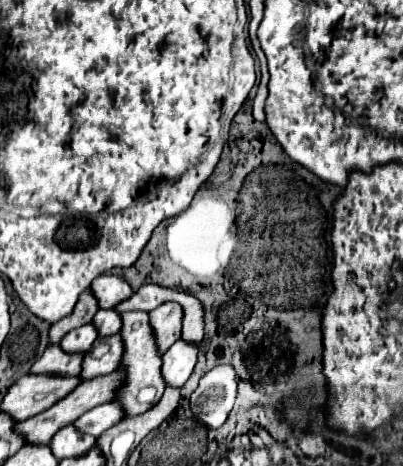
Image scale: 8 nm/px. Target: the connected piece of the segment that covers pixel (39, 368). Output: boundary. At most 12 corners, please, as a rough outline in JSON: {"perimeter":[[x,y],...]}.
{"perimeter":[[48,347],[32,375],[74,377],[82,355]]}

